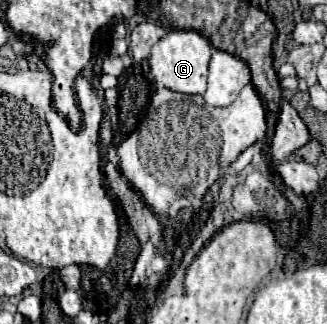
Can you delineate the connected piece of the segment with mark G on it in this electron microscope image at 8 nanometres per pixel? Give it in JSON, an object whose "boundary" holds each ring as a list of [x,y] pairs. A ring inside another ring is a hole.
{"boundary":[[[168,29],[168,33],[152,47],[152,55],[150,55],[152,81],[154,81],[154,85],[162,85],[162,87],[178,91],[178,93],[204,95],[210,55],[212,55],[212,45],[198,31]]]}

